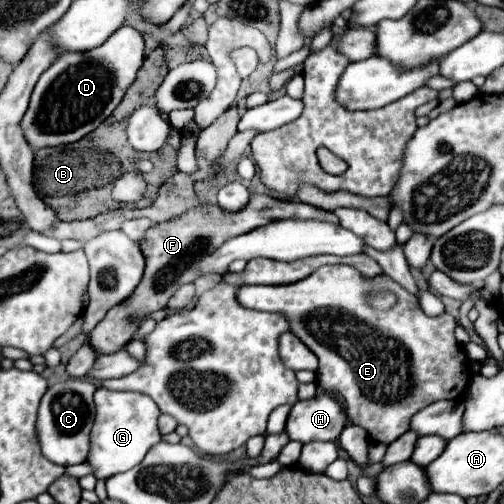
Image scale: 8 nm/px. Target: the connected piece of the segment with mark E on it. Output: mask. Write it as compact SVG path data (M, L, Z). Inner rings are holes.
M330 264L316 270L314 282L312 276L308 276L286 286L242 286L238 292L238 302L244 308L280 312L290 320L292 332L320 360L320 366L316 370L316 384L326 392L340 394L346 402L348 420L362 426L374 442L388 446L410 430L410 418L418 410L438 400L462 398L468 386L468 360L454 338L456 320L450 314L442 314L438 318L426 316L418 300L414 300L410 292L406 292L386 274L376 276L374 280L366 280L356 272L356 268L348 264ZM376 292L392 292L396 296L396 304L388 310L372 308L370 294Z

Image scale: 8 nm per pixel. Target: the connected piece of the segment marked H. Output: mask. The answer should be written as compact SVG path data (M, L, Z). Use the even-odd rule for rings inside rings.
M318 394L310 400L298 400L292 406L290 416L286 420L286 432L290 440L308 444L314 440L332 442L340 436L346 426L346 414L340 404L332 398L332 394Z

